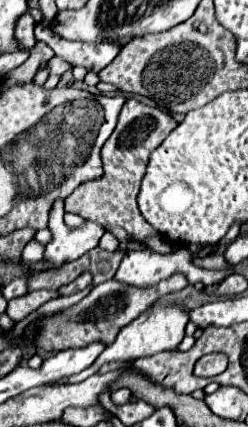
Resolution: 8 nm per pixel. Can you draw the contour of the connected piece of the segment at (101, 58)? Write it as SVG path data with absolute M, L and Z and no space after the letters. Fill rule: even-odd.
M44 23L35 26L34 35L37 41L47 43L55 51L55 55L63 57L71 65L81 65L85 69L91 69L93 73L99 73L103 67L107 67L121 51L119 43L67 41L55 34L49 25Z

